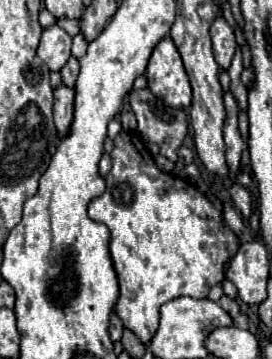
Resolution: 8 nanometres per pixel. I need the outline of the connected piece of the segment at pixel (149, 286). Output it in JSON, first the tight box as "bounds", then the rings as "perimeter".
{"bounds":[89,131,239,343],"perimeter":[[[121,131],[113,139],[115,147],[111,151],[113,167],[105,175],[105,193],[95,197],[89,205],[89,217],[101,221],[111,231],[111,259],[119,279],[119,301],[115,305],[115,313],[123,321],[123,325],[133,331],[143,343],[149,343],[159,325],[159,307],[175,297],[207,297],[213,285],[223,283],[225,279],[225,263],[231,261],[235,249],[239,249],[239,237],[229,229],[223,219],[223,211],[219,211],[197,187],[189,181],[163,173],[151,153],[147,151],[143,139],[137,133]]]}

